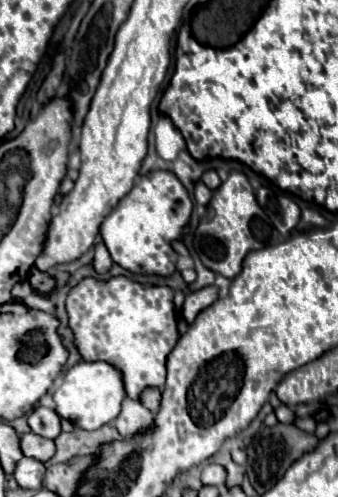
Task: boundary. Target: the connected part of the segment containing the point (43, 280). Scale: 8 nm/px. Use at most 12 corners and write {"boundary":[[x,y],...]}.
{"boundary":[[36,268],[30,270],[30,282],[42,292],[54,288],[52,278]]}

